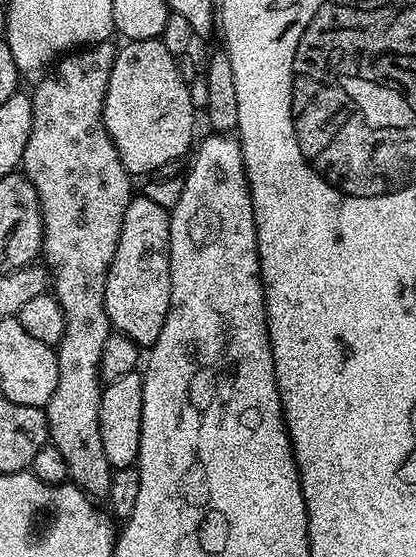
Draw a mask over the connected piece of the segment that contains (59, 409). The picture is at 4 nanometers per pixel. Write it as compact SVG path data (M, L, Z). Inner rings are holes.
M99 43L63 56L53 66L54 74L46 77L32 92L34 119L28 147L24 147L21 172L36 187L42 208L40 246L46 252L45 264L52 278L52 292L66 316L66 333L56 346L58 383L50 402L44 407L49 440L64 455L64 463L73 480L91 498L105 498L110 492L112 466L100 443L100 399L104 382L98 364L104 351L104 339L112 332L108 311L104 307L104 287L116 243L120 243L120 227L124 227L124 211L132 196L132 175L124 167L104 125L102 108L108 91L108 79L114 66L115 46Z

